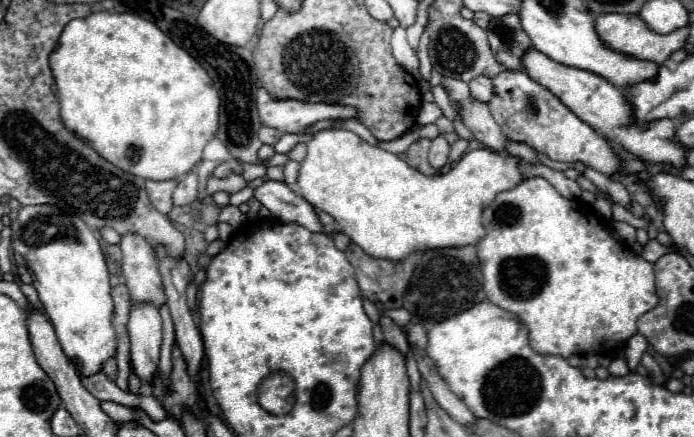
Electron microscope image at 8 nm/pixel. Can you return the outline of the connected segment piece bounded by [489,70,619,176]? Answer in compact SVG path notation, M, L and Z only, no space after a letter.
M503 70L493 78L493 98L489 100L489 110L509 140L523 142L537 152L545 152L553 160L583 162L607 176L619 168L619 158L613 154L609 142L525 72Z

